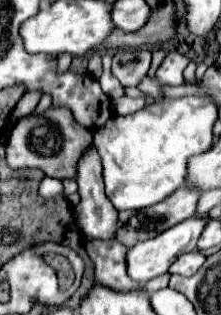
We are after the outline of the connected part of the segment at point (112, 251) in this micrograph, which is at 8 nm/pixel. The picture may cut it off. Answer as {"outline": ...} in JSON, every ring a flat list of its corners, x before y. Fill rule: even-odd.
{"outline":[[91,240,85,244,89,258,95,264,95,280,113,290,133,290,132,282,127,274,126,253,128,248,121,246,117,240]]}

